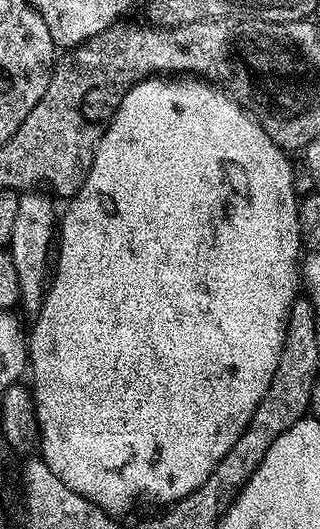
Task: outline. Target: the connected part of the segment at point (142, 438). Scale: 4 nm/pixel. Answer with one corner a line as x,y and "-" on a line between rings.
150,77
141,83
134,83
118,105
117,112
113,114
113,122
106,126
105,135
97,147
93,164
83,185
78,189
77,194
68,200
69,208
66,209
65,216
62,219
60,216
59,246
55,251
57,272
54,275
52,272
51,282
44,292
40,308
35,315
37,320
33,323
33,332
31,329
27,335
28,362
31,364
31,371
33,367
33,411
37,414
37,427
41,430
40,458
68,487
73,491
78,491
84,499
89,499
97,507
102,507
104,511
110,513
125,511
132,503
139,502
144,495
161,503
160,505
169,505
178,499
187,497
195,489
199,489
199,485
203,485
203,481
207,481
207,477
213,472
217,462
227,453
227,449
231,449
231,445
235,445
235,441
239,441
239,437
249,426
259,401
267,393
277,372
277,367
281,363
281,356
285,353
287,324
291,319
293,305
299,298
297,287
299,291
303,283
299,266
299,256
303,251
299,194
297,195
296,189
293,188
293,167
289,164
288,157
290,156
264,132
260,123
245,108
216,86
205,81
198,81
193,77

